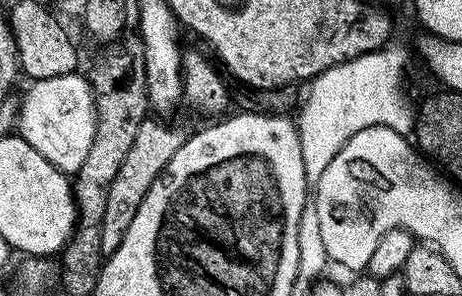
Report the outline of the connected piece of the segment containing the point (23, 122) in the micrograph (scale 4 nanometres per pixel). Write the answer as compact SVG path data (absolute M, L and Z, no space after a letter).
M76 73L34 80L19 105L18 134L68 177L81 169L95 132L95 97L90 82L81 76Z

